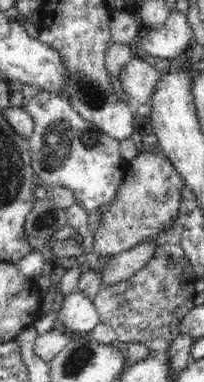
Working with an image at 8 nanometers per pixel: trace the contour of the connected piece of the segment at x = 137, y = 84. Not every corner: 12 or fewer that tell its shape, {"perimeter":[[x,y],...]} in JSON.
{"perimeter":[[133,56],[117,78],[134,104],[149,104],[159,82],[147,59]]}

